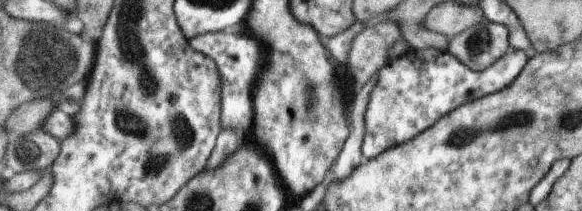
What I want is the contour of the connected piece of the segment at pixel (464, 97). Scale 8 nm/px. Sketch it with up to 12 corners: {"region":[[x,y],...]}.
{"region":[[413,49],[389,60],[364,113],[363,159],[507,88],[529,59],[482,71]]}

